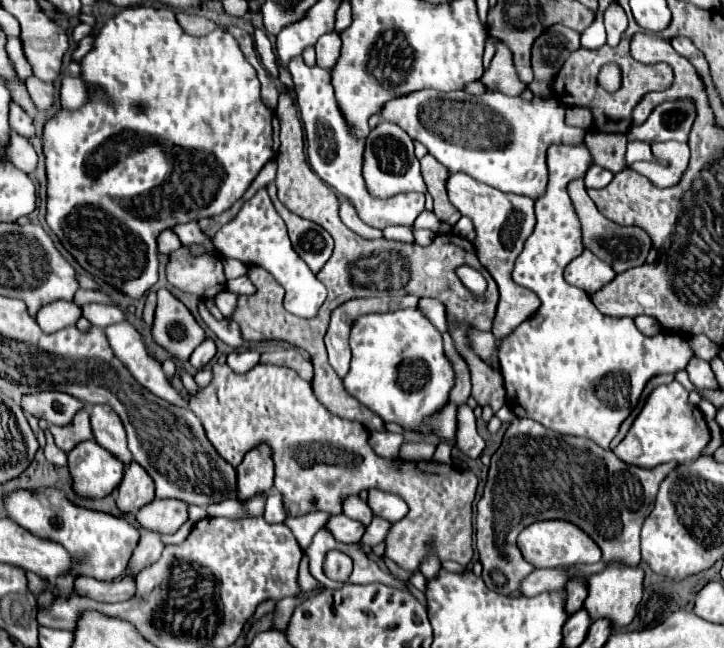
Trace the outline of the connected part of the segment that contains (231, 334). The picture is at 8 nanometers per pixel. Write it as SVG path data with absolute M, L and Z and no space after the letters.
M199 305L199 313L201 313L203 321L211 327L211 331L213 331L221 341L225 341L225 343L231 345L231 347L243 347L243 345L245 345L245 341L243 341L243 337L241 337L241 331L239 331L239 325L237 325L235 321L231 321L231 319L223 319L223 321L213 319L205 305Z

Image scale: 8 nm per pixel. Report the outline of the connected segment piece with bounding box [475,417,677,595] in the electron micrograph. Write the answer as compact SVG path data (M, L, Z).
M515 419L509 429L505 431L501 447L491 457L491 467L485 483L485 493L477 503L477 551L479 561L483 563L483 581L489 589L511 595L519 591L519 583L527 577L535 567L527 563L517 549L517 535L531 523L541 519L567 519L577 523L603 551L603 561L621 559L629 565L641 563L641 547L639 547L639 533L643 527L645 517L651 513L655 495L659 489L661 479L675 467L677 463L663 463L655 469L643 469L635 465L623 463L613 451L605 451L595 445L591 439L571 437L563 433L555 433L533 419Z

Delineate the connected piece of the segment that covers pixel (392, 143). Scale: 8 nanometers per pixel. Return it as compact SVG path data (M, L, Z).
M379 123L367 137L365 143L365 167L363 167L365 181L369 183L369 189L375 197L389 197L397 193L407 193L407 191L425 191L425 183L419 171L419 159L415 157L413 151L413 139L405 135L405 131L389 125L389 123Z

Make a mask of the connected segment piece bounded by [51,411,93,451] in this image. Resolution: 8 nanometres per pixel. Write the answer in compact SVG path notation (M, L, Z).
M81 411L81 415L77 415L77 419L73 419L73 423L69 423L69 425L63 425L63 427L53 425L51 433L55 437L55 443L63 451L71 451L77 443L93 439L91 425L89 425L89 413Z

